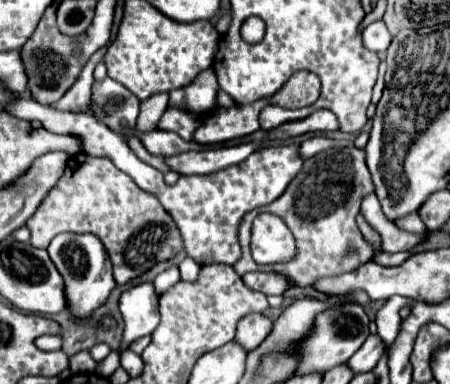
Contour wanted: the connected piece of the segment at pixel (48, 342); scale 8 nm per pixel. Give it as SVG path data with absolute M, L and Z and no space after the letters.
M43 335L35 341L35 345L41 351L57 351L57 349L61 349L61 341L63 341L61 335Z

